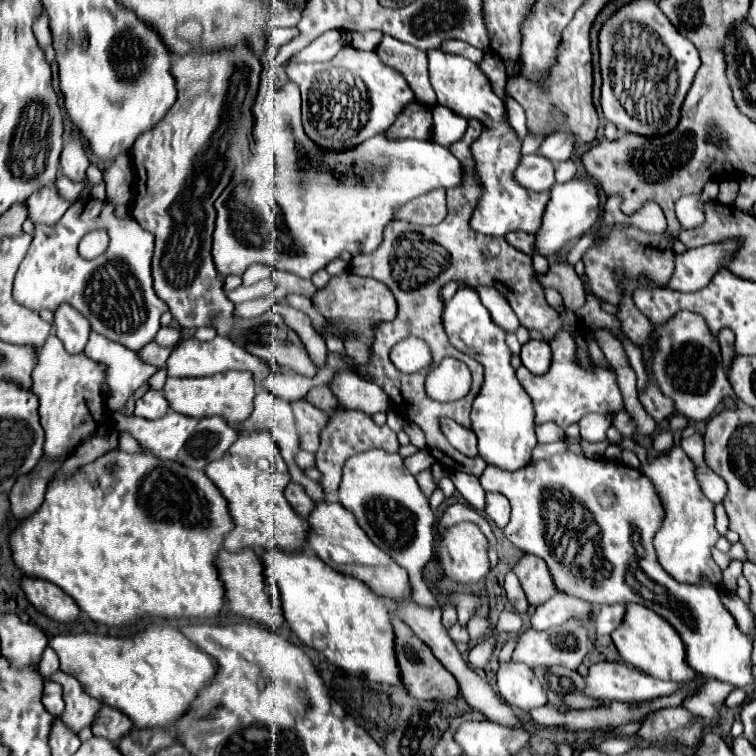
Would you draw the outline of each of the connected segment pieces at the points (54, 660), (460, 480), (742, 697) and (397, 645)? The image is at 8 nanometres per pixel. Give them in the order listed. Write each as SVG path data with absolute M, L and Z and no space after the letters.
M46 647L41 656L39 672L44 679L49 679L54 672L60 668L60 662L57 654L50 647Z
M452 472L450 478L452 478L454 486L458 488L458 492L468 500L468 504L472 508L476 508L478 512L482 512L484 510L484 496L486 496L486 492L480 486L478 478L476 476L470 476L466 472Z
M734 688L732 692L730 692L730 696L726 698L726 708L732 708L732 706L740 706L740 704L744 704L746 702L746 690L744 688Z
M392 618L394 626L394 654L402 676L402 686L408 694L420 700L450 700L458 694L458 682L456 678L440 664L440 660L432 654L432 650L412 632L410 626L406 626L402 620Z

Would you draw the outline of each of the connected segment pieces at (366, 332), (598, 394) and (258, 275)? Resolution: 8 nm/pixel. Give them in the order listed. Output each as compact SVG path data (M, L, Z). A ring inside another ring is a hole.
M348 272L340 276L332 276L324 288L316 290L312 304L328 322L356 334L356 336L344 338L344 348L346 348L346 354L352 356L360 364L368 362L368 350L374 340L372 324L396 318L396 298L392 298L392 290L388 290L384 282L374 280L374 278L360 278Z
M562 332L554 338L552 346L552 366L544 376L534 376L526 367L521 365L516 370L516 376L522 384L522 388L528 392L528 396L534 402L536 412L536 424L544 422L556 422L560 428L566 428L574 422L578 422L588 412L610 412L614 414L620 410L622 396L616 384L616 376L608 370L602 370L594 366L592 370L582 370L576 364L576 344L568 332Z
M252 264L246 272L244 272L244 276L242 276L242 280L244 280L244 286L250 286L250 284L256 284L256 282L260 282L260 280L264 280L264 278L270 278L272 276L272 266L264 266L264 264Z

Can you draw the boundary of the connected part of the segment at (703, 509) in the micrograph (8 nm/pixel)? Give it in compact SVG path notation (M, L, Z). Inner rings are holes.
M674 446L652 464L646 464L642 472L654 484L654 490L664 506L664 520L660 532L654 536L654 548L660 566L664 566L664 570L680 584L700 584L706 578L714 588L718 588L720 574L720 592L724 594L726 586L722 580L722 570L710 556L712 546L720 538L714 528L714 504L702 494L698 482L694 480L694 466L686 452L680 446Z

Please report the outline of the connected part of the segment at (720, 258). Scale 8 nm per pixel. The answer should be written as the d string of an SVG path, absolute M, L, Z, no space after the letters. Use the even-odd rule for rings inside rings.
M728 238L728 242L708 244L676 254L676 268L668 286L678 292L696 292L708 286L718 270L726 268L728 258L732 258L736 250L740 250L740 238Z

